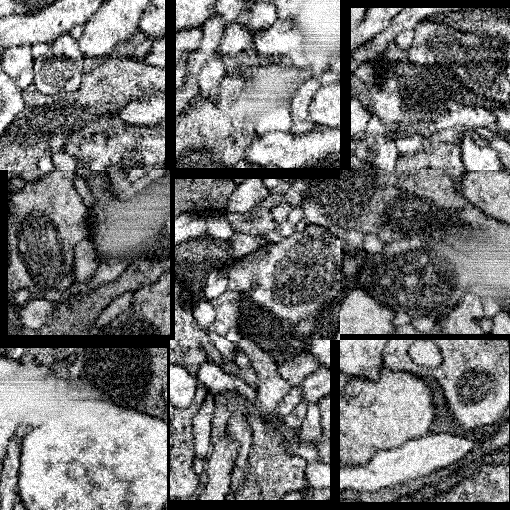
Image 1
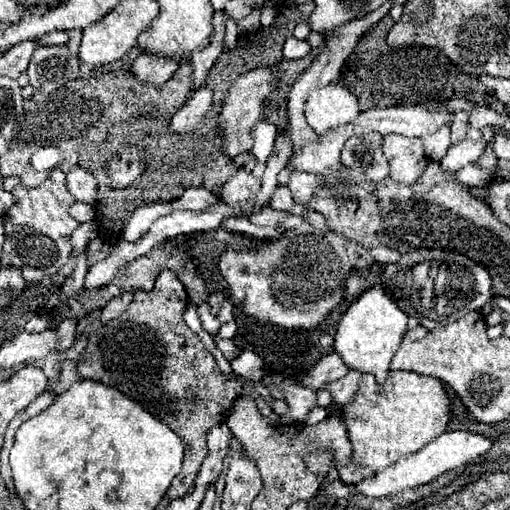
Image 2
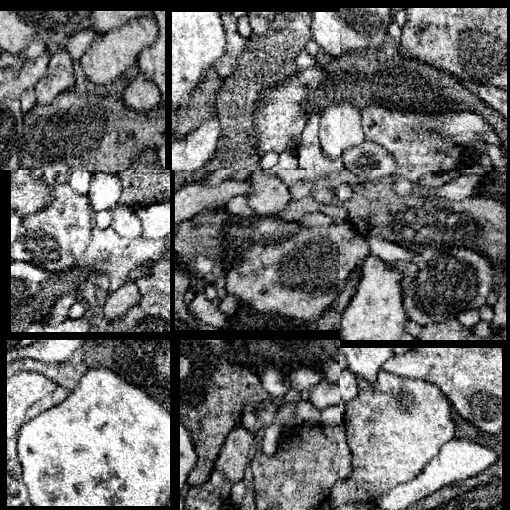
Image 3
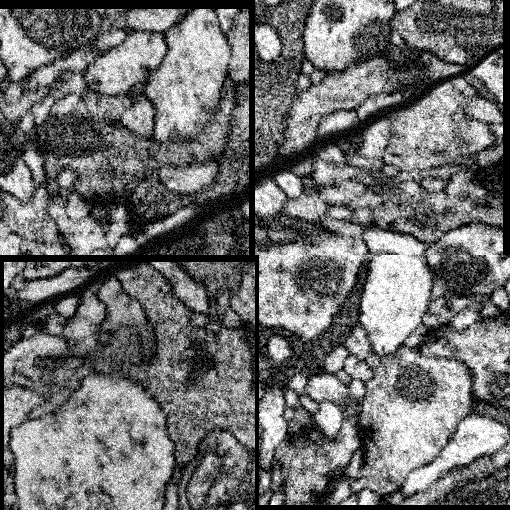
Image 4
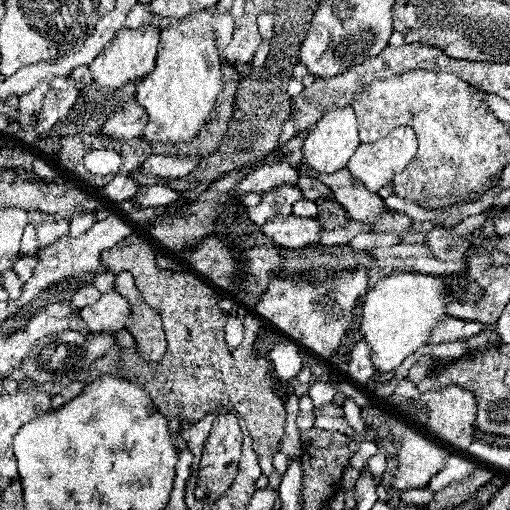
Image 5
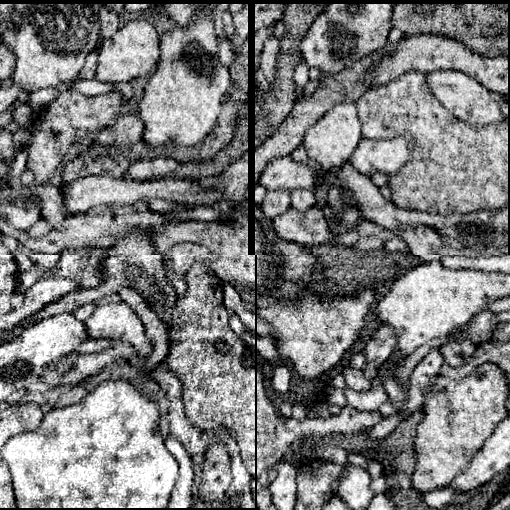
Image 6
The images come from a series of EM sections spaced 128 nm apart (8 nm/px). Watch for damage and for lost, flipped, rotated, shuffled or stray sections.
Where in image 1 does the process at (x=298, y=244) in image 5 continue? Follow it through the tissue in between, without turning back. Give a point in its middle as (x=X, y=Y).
(x=250, y=193)

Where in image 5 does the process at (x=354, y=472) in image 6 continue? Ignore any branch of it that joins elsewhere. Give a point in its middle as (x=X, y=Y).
(x=366, y=492)

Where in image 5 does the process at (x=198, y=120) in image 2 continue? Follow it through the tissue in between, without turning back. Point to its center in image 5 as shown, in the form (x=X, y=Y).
(x=170, y=168)

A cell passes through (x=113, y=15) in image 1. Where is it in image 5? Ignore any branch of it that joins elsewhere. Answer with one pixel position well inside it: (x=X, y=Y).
(x=134, y=54)

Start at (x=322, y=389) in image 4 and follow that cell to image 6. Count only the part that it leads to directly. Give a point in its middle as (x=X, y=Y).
(x=367, y=401)

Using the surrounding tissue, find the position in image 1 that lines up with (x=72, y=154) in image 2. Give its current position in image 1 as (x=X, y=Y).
(x=75, y=150)

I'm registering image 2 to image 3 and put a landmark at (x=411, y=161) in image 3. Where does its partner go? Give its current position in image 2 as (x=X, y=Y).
(x=410, y=154)

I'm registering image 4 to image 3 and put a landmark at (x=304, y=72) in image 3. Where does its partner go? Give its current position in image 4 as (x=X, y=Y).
(x=298, y=79)

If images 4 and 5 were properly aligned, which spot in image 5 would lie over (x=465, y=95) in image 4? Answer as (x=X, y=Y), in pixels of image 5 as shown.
(x=476, y=109)

